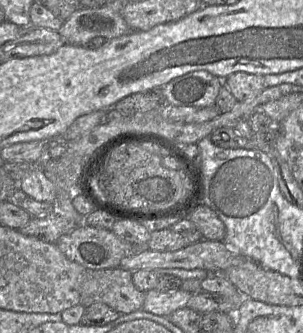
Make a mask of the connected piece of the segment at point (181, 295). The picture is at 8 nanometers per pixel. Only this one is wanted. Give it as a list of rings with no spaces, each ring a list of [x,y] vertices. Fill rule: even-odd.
[[[181,288],[169,291],[148,290],[145,292],[142,310],[168,317],[174,311],[186,307],[191,295]]]

